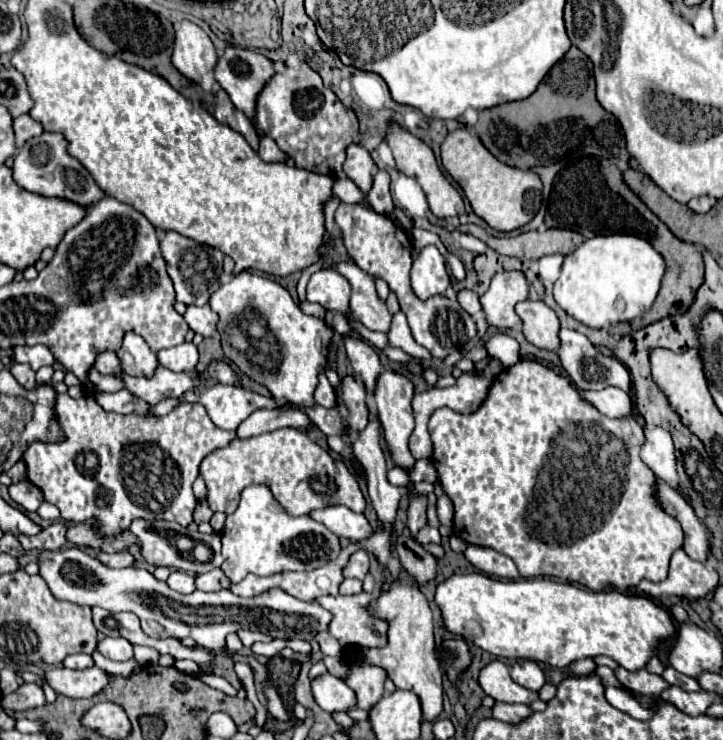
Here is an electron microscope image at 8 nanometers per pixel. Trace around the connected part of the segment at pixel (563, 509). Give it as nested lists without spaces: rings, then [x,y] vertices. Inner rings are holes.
[[[523,359],[517,365],[505,369],[497,379],[493,381],[489,395],[485,403],[471,414],[459,414],[449,409],[441,407],[433,413],[429,421],[429,433],[433,439],[433,457],[431,463],[437,471],[437,481],[443,487],[445,495],[453,501],[455,505],[455,515],[453,515],[453,529],[455,535],[471,545],[479,547],[489,547],[495,549],[507,557],[513,559],[517,565],[521,577],[559,577],[567,579],[569,583],[579,583],[591,591],[603,591],[607,587],[615,589],[629,589],[639,585],[639,581],[649,579],[653,583],[663,581],[669,573],[669,559],[675,549],[683,545],[683,529],[675,517],[669,517],[657,503],[655,499],[655,477],[653,471],[641,461],[639,451],[641,445],[645,443],[643,427],[633,419],[633,417],[621,417],[621,419],[609,419],[603,413],[599,413],[591,403],[585,403],[579,397],[577,387],[563,375],[557,375],[549,367]]]

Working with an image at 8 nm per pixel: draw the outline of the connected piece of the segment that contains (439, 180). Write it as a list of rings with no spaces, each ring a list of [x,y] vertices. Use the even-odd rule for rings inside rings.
[[[391,125],[389,127],[389,133],[387,133],[387,143],[393,151],[393,157],[395,157],[395,163],[397,163],[397,169],[409,177],[413,177],[421,189],[425,191],[425,197],[427,197],[427,203],[429,203],[429,209],[435,217],[439,219],[445,219],[445,217],[455,217],[455,215],[461,215],[465,211],[463,207],[463,199],[461,195],[457,193],[457,189],[445,179],[445,175],[441,173],[437,161],[435,161],[435,155],[431,151],[429,145],[425,145],[421,139],[417,139],[415,135],[411,135],[409,131],[401,129],[399,125]]]

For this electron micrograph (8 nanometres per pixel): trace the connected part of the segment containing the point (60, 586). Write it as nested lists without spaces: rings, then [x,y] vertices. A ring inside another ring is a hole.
[[[69,547],[67,551],[43,551],[39,555],[39,567],[39,575],[47,581],[51,593],[57,599],[87,607],[99,605],[107,611],[135,613],[141,619],[143,631],[151,637],[191,637],[201,647],[217,653],[223,651],[225,637],[231,631],[251,629],[269,633],[279,639],[305,639],[309,643],[315,643],[315,633],[325,631],[331,621],[331,615],[323,607],[299,601],[279,589],[251,599],[237,597],[229,589],[213,593],[195,591],[191,595],[183,595],[173,591],[165,581],[155,579],[147,569],[111,569],[77,547]]]

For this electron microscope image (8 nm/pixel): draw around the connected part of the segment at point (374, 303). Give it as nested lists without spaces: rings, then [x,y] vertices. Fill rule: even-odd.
[[[343,261],[335,267],[351,283],[351,315],[371,331],[387,333],[391,313],[375,293],[375,279],[359,269],[353,261]]]

